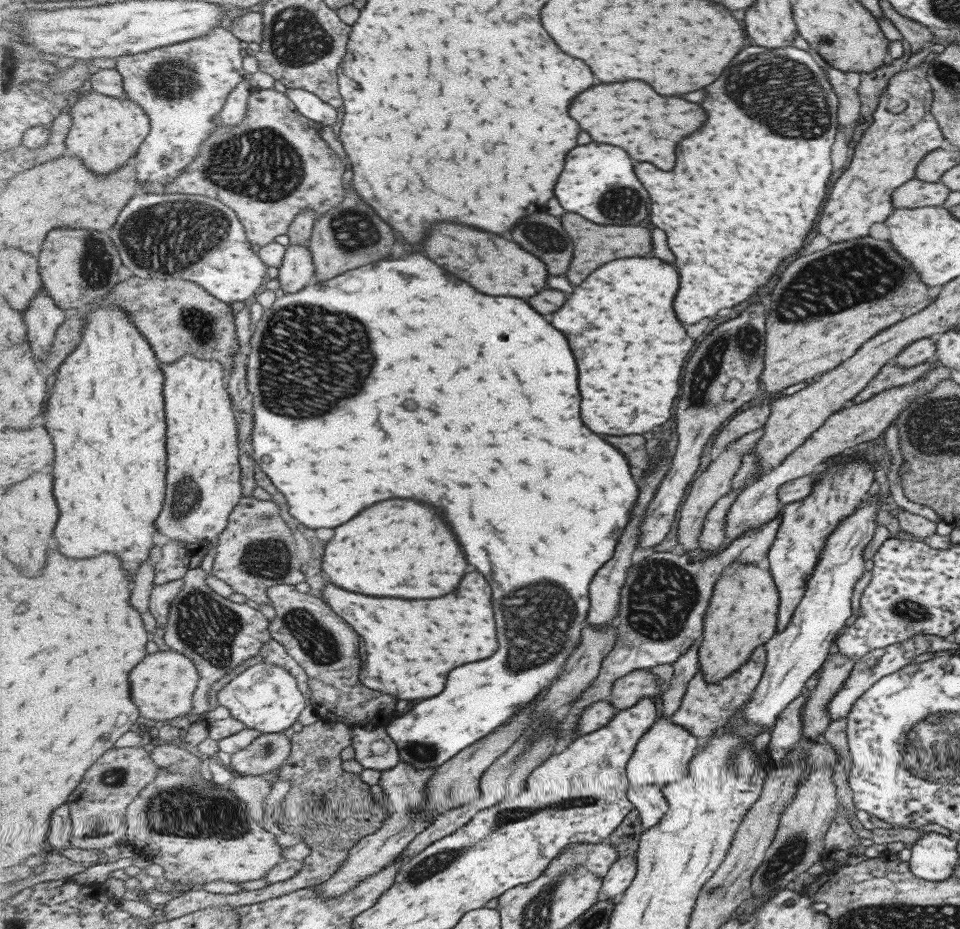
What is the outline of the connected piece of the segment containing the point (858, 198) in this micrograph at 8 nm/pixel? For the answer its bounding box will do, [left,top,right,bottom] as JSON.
[817,58,944,244]

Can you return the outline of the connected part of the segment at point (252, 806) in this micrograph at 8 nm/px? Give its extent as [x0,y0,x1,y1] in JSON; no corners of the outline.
[227,775,271,825]

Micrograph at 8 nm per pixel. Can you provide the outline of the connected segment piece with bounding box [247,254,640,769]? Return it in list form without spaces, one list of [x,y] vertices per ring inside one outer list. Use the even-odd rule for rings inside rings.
[[[413,254],[413,256],[405,256],[405,258],[399,258],[399,260],[379,260],[375,264],[367,264],[363,268],[357,268],[357,270],[351,270],[351,272],[345,272],[343,276],[337,276],[333,280],[327,280],[327,282],[319,282],[315,286],[307,286],[305,290],[294,292],[291,294],[284,293],[279,298],[276,298],[270,308],[265,307],[262,317],[258,320],[256,328],[254,330],[253,338],[250,338],[251,354],[249,354],[249,374],[247,374],[247,380],[249,380],[249,390],[253,394],[252,402],[255,402],[255,430],[253,430],[253,456],[257,460],[257,464],[263,468],[263,472],[273,480],[273,484],[287,496],[287,500],[291,502],[289,506],[293,508],[293,516],[299,518],[305,526],[309,528],[337,528],[345,522],[349,522],[351,518],[357,516],[357,512],[365,510],[367,506],[373,506],[381,500],[389,500],[393,496],[397,498],[417,498],[417,500],[423,500],[423,502],[431,502],[439,508],[443,508],[445,512],[451,512],[451,514],[445,514],[447,518],[453,518],[451,520],[451,528],[455,528],[455,534],[459,536],[459,540],[463,540],[463,548],[467,548],[467,558],[471,560],[473,566],[477,566],[479,572],[483,572],[487,576],[487,580],[491,580],[491,586],[495,588],[495,616],[497,616],[497,624],[499,624],[499,652],[487,660],[479,660],[475,664],[467,664],[467,666],[461,666],[461,668],[455,668],[453,676],[449,676],[449,686],[447,686],[447,692],[443,692],[443,696],[435,696],[431,700],[423,700],[421,704],[417,704],[409,714],[405,714],[403,718],[399,716],[390,725],[387,725],[389,736],[397,743],[401,758],[406,763],[412,764],[417,769],[430,769],[439,768],[442,764],[447,763],[454,756],[457,756],[461,751],[465,751],[467,747],[472,744],[478,743],[479,740],[489,736],[492,732],[502,727],[510,718],[513,718],[524,706],[527,706],[530,702],[535,700],[535,697],[540,695],[540,692],[547,690],[549,686],[553,686],[553,682],[559,678],[561,672],[563,672],[564,664],[566,660],[572,656],[574,650],[578,647],[578,644],[582,641],[582,630],[587,625],[588,612],[590,611],[590,588],[589,584],[598,574],[599,569],[603,568],[604,564],[607,564],[616,551],[617,543],[619,542],[619,536],[623,534],[627,522],[629,522],[629,516],[631,516],[632,508],[637,502],[640,486],[633,480],[631,476],[631,466],[627,462],[627,458],[615,448],[611,446],[609,442],[605,442],[599,434],[591,432],[583,420],[581,420],[581,392],[579,392],[579,370],[577,370],[577,362],[575,362],[575,356],[573,356],[573,350],[565,338],[563,332],[559,332],[557,328],[553,328],[539,312],[535,312],[525,300],[521,298],[513,298],[513,296],[487,296],[483,292],[477,292],[471,284],[463,282],[461,278],[453,278],[449,272],[445,272],[441,266],[437,266],[435,262],[431,262],[427,256],[423,254]],[[515,602],[525,602],[527,608],[525,610],[505,610],[507,606],[513,606]]]

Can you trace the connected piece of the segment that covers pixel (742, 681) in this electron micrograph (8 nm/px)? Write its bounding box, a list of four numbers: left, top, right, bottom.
[672,645,766,739]

